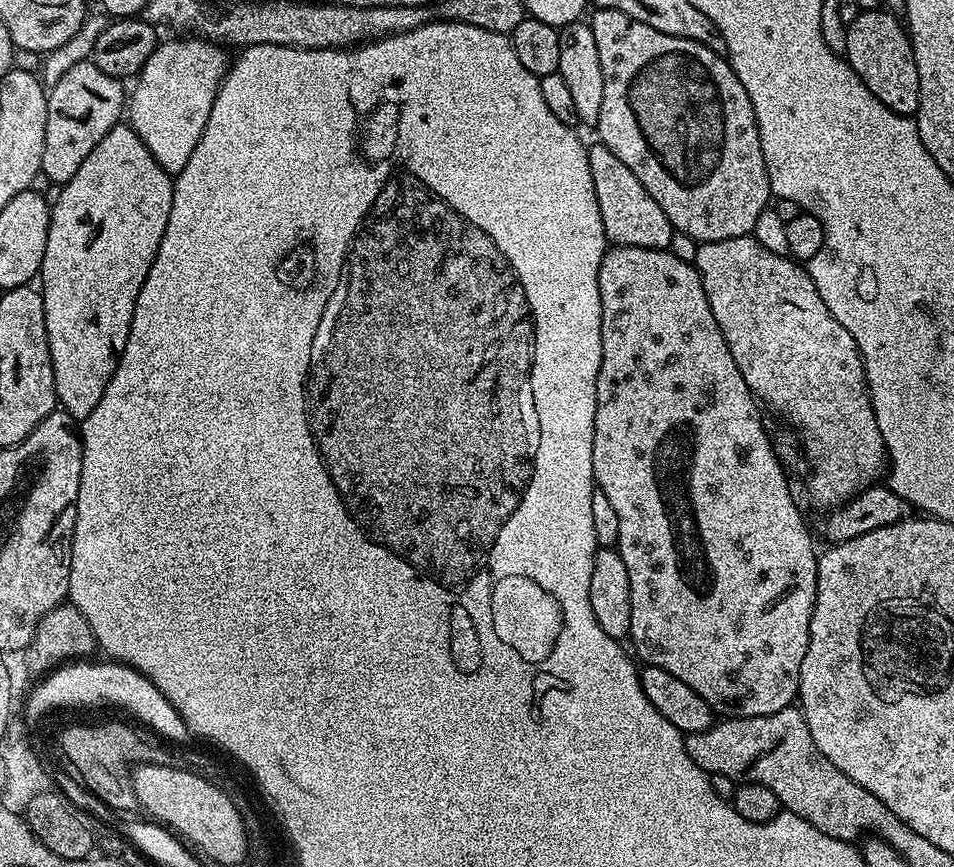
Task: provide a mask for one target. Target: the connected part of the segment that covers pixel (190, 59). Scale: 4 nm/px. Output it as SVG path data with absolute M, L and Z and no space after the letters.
M208 38L199 39L157 43L154 54L146 58L146 66L142 66L139 76L135 77L136 89L133 92L131 89L130 103L126 108L127 123L138 134L138 138L142 138L146 150L154 154L154 162L158 162L158 166L170 174L182 171L186 162L190 162L190 154L194 154L194 146L198 146L198 138L202 138L206 130L210 110L214 110L214 98L224 80L224 73L230 67L229 57L224 57L225 49L219 43Z

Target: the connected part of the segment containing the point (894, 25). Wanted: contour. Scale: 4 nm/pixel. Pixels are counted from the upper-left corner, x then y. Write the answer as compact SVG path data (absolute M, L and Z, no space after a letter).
M860 11L858 18L848 24L843 55L854 74L866 82L866 90L870 90L870 94L874 94L882 106L903 116L915 117L920 105L918 66L914 62L914 50L905 25L891 11Z

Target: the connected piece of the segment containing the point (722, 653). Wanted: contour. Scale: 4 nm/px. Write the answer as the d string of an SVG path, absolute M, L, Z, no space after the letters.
M612 246L605 251L600 269L598 270L598 290L602 302L602 362L596 379L596 409L594 410L594 446L592 447L592 478L595 487L610 503L618 513L618 551L622 562L626 562L626 574L630 574L630 630L628 636L636 647L635 655L644 659L645 665L653 664L666 674L674 674L674 678L686 682L698 695L703 698L713 713L724 718L733 716L765 716L774 714L783 708L793 707L800 691L800 671L802 670L802 658L806 658L806 650L810 642L810 618L816 601L816 562L818 559L818 548L812 545L812 536L808 533L808 524L792 497L792 488L788 485L788 476L772 449L772 442L768 438L768 432L764 429L764 420L760 417L761 405L755 396L746 386L746 378L738 370L734 362L734 354L730 354L730 346L726 346L726 338L714 319L714 310L710 310L710 302L706 302L706 290L702 290L702 278L698 274L695 263L678 258L667 248L643 248L642 246Z

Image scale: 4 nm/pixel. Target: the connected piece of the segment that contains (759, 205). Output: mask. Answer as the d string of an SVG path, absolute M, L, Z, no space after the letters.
M596 8L593 13L590 23L594 30L594 43L598 45L598 62L602 62L602 114L598 114L598 122L594 126L595 131L600 131L599 143L605 144L629 170L634 170L634 178L638 178L638 182L646 186L646 194L650 194L650 198L662 206L662 214L670 218L675 231L690 234L690 238L697 242L722 242L726 238L753 235L757 231L756 223L769 207L773 194L770 178L766 174L766 162L762 158L762 142L758 122L754 118L754 106L750 106L750 94L746 94L746 86L738 82L738 74L734 74L732 65L721 53L710 50L705 44L662 34L662 30L646 26L646 22L638 22L638 18L622 14L622 10Z

